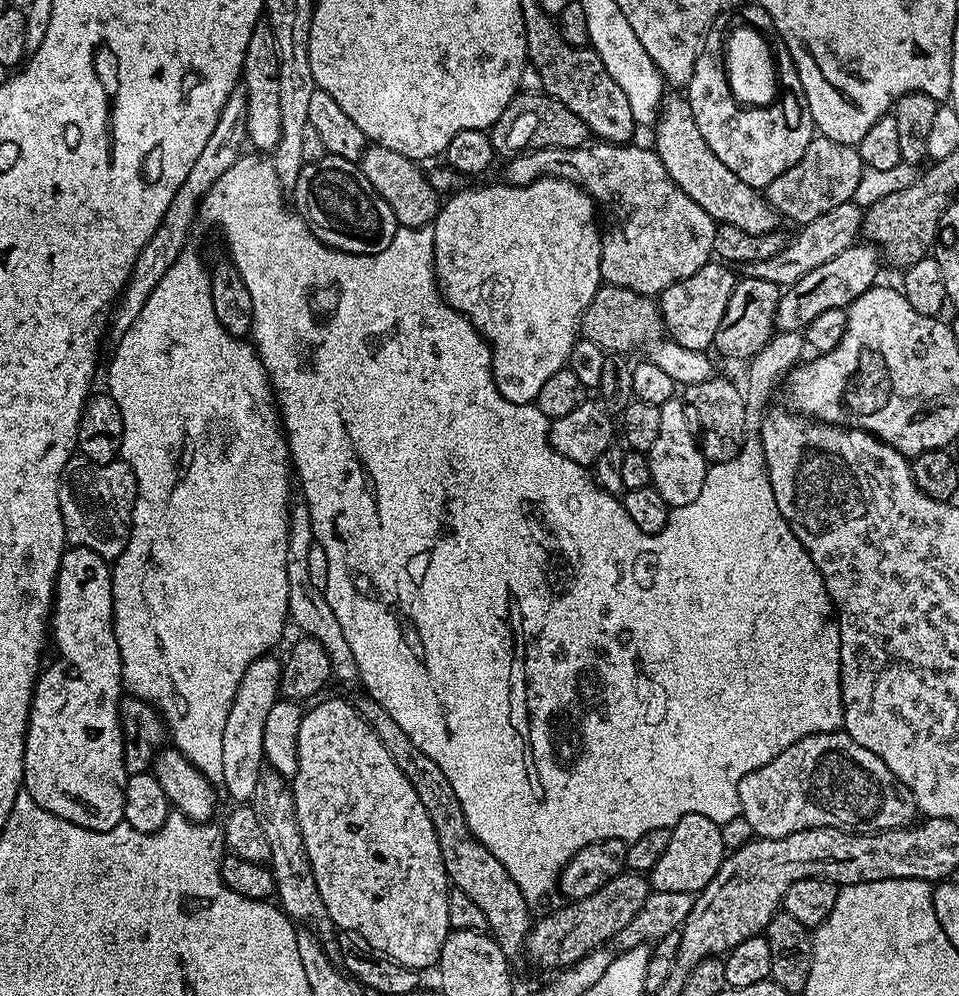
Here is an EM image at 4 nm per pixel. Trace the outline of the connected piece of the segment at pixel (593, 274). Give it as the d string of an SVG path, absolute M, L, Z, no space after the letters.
M543 176L529 184L484 184L481 188L466 186L447 197L440 205L440 213L432 221L430 227L434 234L434 266L436 282L440 286L440 295L444 303L450 305L455 312L463 312L471 324L480 331L481 336L492 348L492 377L506 402L530 404L538 398L538 390L558 370L568 363L572 347L581 335L581 320L591 300L601 288L600 278L600 237L601 229L596 229L598 208L591 196L579 184L571 184L568 180L559 180L556 176Z

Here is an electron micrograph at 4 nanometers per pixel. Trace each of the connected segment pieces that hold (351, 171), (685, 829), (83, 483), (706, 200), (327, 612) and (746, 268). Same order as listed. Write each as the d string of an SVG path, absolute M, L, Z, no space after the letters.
M324 155L318 162L310 162L300 169L294 189L295 211L308 221L309 228L321 242L338 252L352 252L356 256L373 256L394 238L397 230L394 210L366 182L359 163Z
M686 814L678 823L671 825L670 843L662 858L658 858L658 866L654 866L650 873L651 891L699 894L704 891L710 878L718 874L718 866L722 866L725 855L721 825L706 818L706 814Z
M76 454L60 476L60 509L69 545L89 548L109 562L116 561L128 541L132 507L136 504L136 479L129 464L117 458L108 464L90 462Z
M665 95L654 131L654 151L660 156L670 178L694 202L702 206L717 224L738 226L738 230L746 230L746 234L766 234L781 227L782 217L768 205L767 195L742 182L742 178L738 178L738 174L734 174L734 170L725 166L718 154L714 154L710 146L706 146L706 138L702 138L702 133L698 131L698 122L694 122L694 110L690 110L687 95Z
M293 503L288 510L288 541L286 542L286 586L288 587L288 605L286 613L301 629L303 635L316 640L326 650L330 658L332 675L344 684L356 684L360 679L358 662L354 662L354 650L350 650L350 642L346 642L346 634L342 634L342 625L334 618L334 610L330 610L330 602L324 597L324 589L310 582L310 546L314 543L312 535L312 519L307 504Z
M855 202L834 206L834 210L822 214L822 218L814 218L814 222L803 225L797 232L800 233L793 240L791 237L785 243L784 249L774 254L774 258L743 265L743 275L766 278L766 282L774 282L781 286L798 282L798 278L802 278L802 274L810 274L814 266L822 266L822 262L830 262L834 254L842 254L842 250L857 243L862 232L862 209Z

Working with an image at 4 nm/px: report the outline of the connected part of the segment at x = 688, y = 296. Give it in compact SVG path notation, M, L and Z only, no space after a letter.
M709 262L696 270L685 280L674 282L658 296L660 317L664 319L664 331L678 346L686 346L686 350L708 352L714 345L714 334L718 334L718 325L722 322L722 314L726 314L726 302L730 302L730 294L734 294L738 276L724 262Z

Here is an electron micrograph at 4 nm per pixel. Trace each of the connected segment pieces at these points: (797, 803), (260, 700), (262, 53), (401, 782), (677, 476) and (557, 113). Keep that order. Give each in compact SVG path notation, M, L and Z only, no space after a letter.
M819 732L804 736L794 746L786 746L778 758L766 762L758 770L746 774L738 786L740 816L752 827L759 839L786 838L807 828L842 828L858 832L881 832L891 828L909 827L917 819L918 809L907 788L866 746L858 746L847 732Z
M265 654L246 666L246 674L242 674L242 682L238 682L238 694L234 694L234 706L230 706L230 715L222 733L222 788L228 791L232 802L251 801L254 786L258 786L258 774L266 766L262 730L266 726L270 706L274 706L278 699L281 667L279 659L276 661L272 654Z
M266 22L254 26L254 34L250 34L250 46L246 46L246 58L242 73L242 87L246 90L246 130L247 143L253 144L260 154L270 154L278 146L278 138L282 138L282 118L278 107L278 42L274 38L274 30Z
M323 700L305 711L302 726L298 726L297 772L290 780L298 830L302 832L318 894L337 929L355 934L408 968L433 967L450 931L446 918L450 881L434 826L422 802L418 802L414 786L406 782L406 774L398 770L378 734L357 712L355 703Z
M680 398L667 400L660 405L660 413L662 419L658 438L654 441L654 446L650 446L646 455L650 462L651 487L656 488L658 494L662 494L662 498L667 502L669 509L673 509L686 506L694 502L694 498L698 498L709 463L705 460L704 452L698 443L698 436L694 431L694 424L685 401Z
M521 91L510 102L510 106L502 110L502 118L492 124L490 135L492 150L496 154L515 154L534 148L583 148L590 140L588 127L582 118L578 118L578 114L566 110L562 102L552 96L545 96L543 92L525 91Z

